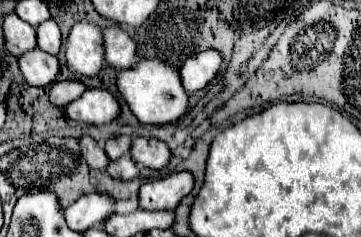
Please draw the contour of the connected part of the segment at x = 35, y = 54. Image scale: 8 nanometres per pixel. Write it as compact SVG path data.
M33 48L17 58L19 70L29 86L49 86L55 82L59 72L59 62L55 56L45 54L39 48Z

